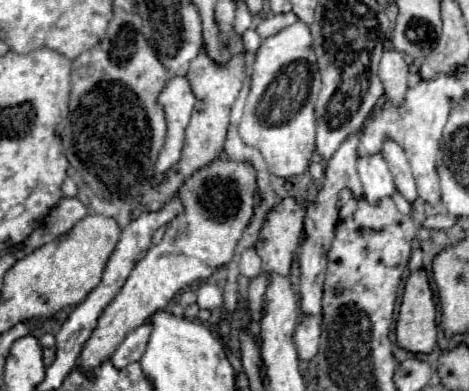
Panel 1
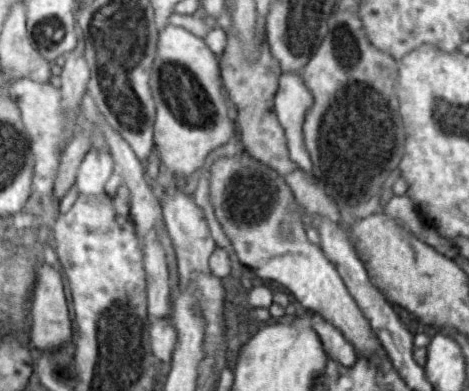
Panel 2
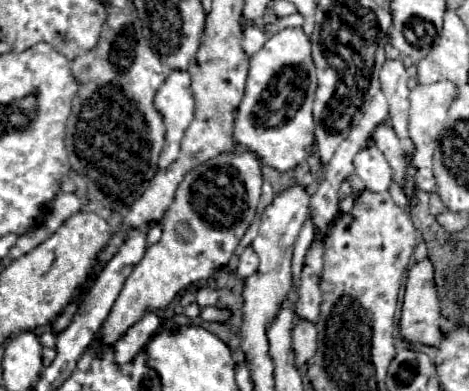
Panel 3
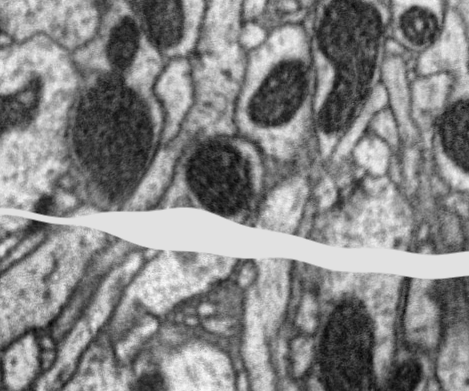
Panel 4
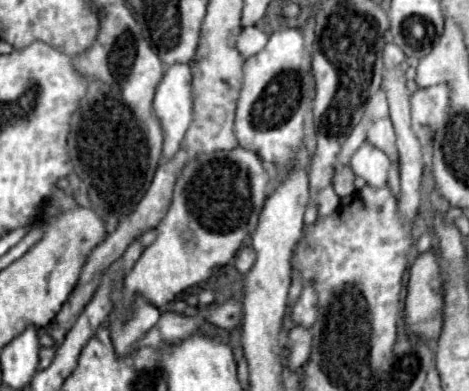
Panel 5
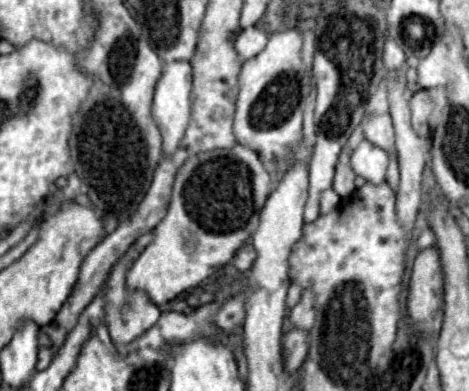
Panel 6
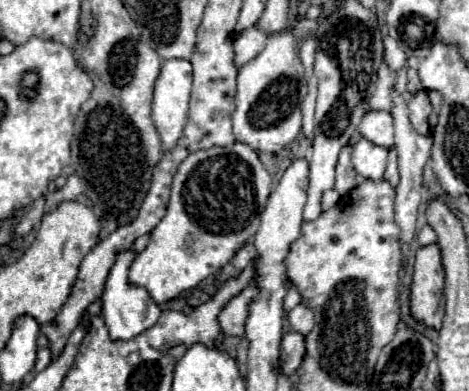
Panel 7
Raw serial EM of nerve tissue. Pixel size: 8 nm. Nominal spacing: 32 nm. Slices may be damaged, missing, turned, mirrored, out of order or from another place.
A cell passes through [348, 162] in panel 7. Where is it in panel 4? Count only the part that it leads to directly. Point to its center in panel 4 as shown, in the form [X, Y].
[344, 178]

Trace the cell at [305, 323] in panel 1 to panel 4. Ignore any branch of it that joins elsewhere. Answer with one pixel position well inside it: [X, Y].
[302, 348]

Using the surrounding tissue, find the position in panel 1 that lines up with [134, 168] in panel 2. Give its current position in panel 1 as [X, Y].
[334, 168]

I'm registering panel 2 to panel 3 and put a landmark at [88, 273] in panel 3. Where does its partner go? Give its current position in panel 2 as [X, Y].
[380, 273]

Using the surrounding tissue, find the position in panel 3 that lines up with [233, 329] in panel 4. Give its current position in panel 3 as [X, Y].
[233, 318]

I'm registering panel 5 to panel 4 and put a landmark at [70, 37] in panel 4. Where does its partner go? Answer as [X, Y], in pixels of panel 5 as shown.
[70, 45]

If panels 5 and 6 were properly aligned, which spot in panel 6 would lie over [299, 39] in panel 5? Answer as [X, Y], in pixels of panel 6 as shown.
[299, 39]

